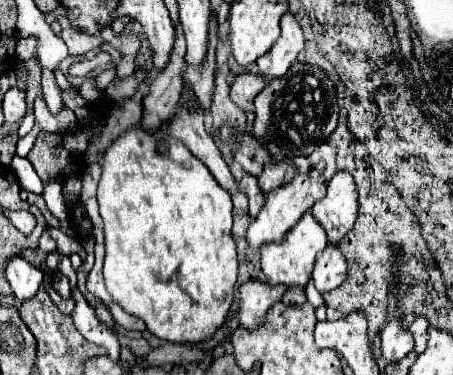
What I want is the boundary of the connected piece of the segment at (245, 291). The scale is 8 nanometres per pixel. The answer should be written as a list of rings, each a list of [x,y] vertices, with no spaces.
[[[250,279],[238,289],[238,315],[240,325],[246,329],[254,329],[264,323],[266,311],[276,303],[282,301],[284,295],[282,285],[268,285],[258,279]]]

